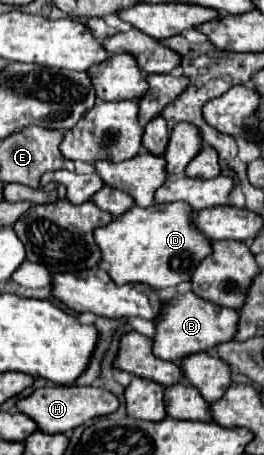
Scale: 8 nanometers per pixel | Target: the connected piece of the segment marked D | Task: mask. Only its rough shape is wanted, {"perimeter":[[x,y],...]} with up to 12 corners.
{"perimeter":[[185,202],[95,230],[117,284],[191,280],[211,242]]}

